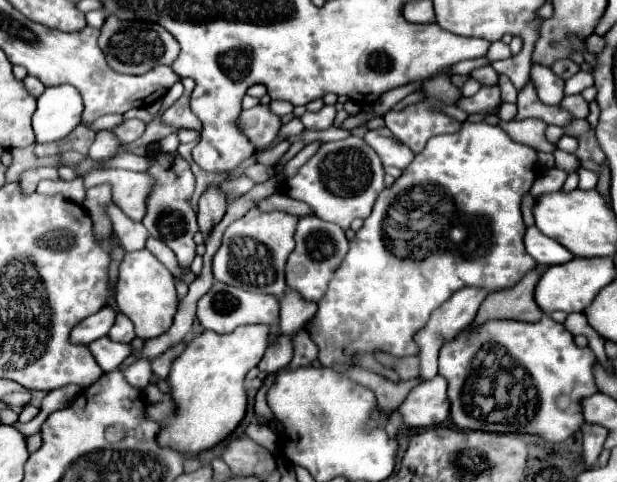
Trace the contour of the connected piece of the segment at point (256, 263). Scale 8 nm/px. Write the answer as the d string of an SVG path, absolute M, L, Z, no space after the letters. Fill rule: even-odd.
M260 209L248 211L242 219L234 221L226 229L222 245L212 259L214 279L226 285L244 287L246 291L252 293L280 297L286 291L284 265L288 261L288 255L294 251L296 223L298 217L282 211L270 211L270 213L264 213Z

